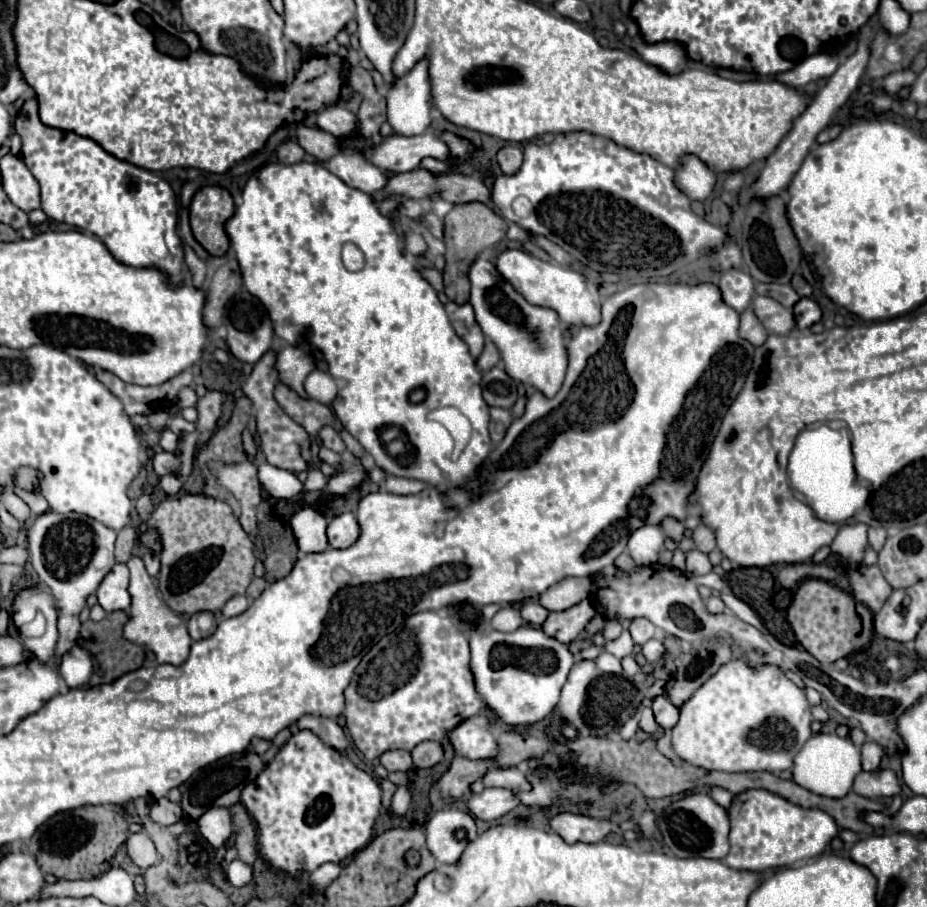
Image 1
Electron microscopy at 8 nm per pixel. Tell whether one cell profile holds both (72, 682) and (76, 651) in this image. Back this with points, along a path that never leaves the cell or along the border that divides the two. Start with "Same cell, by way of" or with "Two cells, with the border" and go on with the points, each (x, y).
Same cell, by way of (85, 663)

